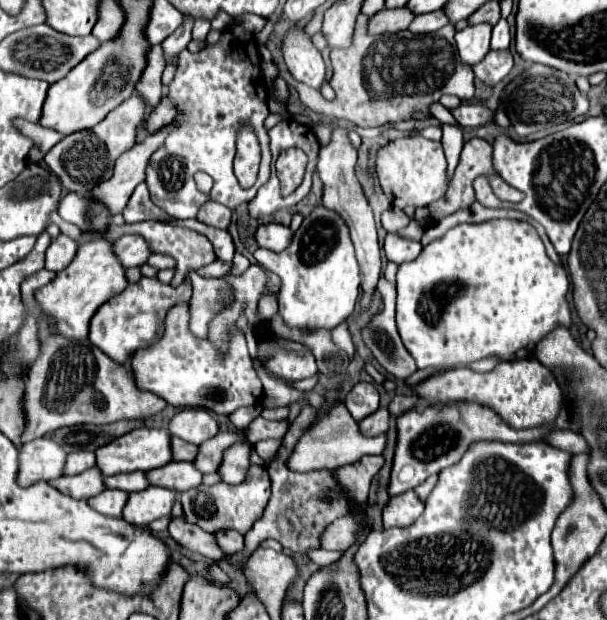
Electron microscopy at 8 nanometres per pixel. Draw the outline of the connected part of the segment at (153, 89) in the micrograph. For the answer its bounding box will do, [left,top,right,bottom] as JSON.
[137,46,165,108]

